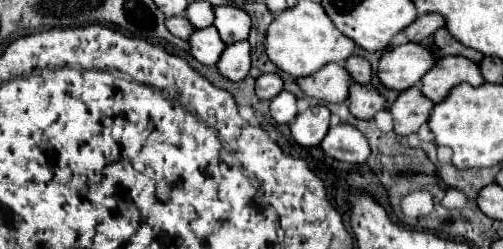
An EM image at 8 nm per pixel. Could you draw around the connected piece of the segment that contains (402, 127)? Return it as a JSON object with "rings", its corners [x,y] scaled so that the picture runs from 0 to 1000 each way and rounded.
{"rings":[[[819,345],[787,394],[787,410],[775,426],[775,458],[783,482],[783,530],[791,546],[811,546],[831,530],[839,498],[847,498],[863,418],[839,386],[835,353]]]}

